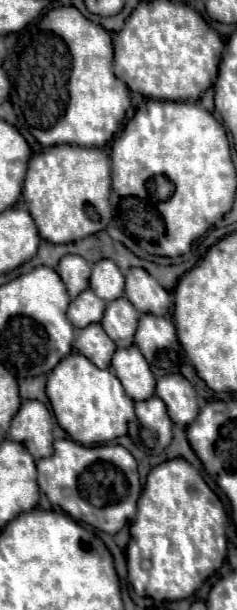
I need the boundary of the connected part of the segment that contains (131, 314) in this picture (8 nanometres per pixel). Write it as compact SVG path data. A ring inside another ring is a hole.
M118 297L118 301L110 301L106 305L102 327L116 343L116 347L130 347L134 343L134 331L138 327L138 311L134 305L130 305L130 301L126 301L126 297Z

